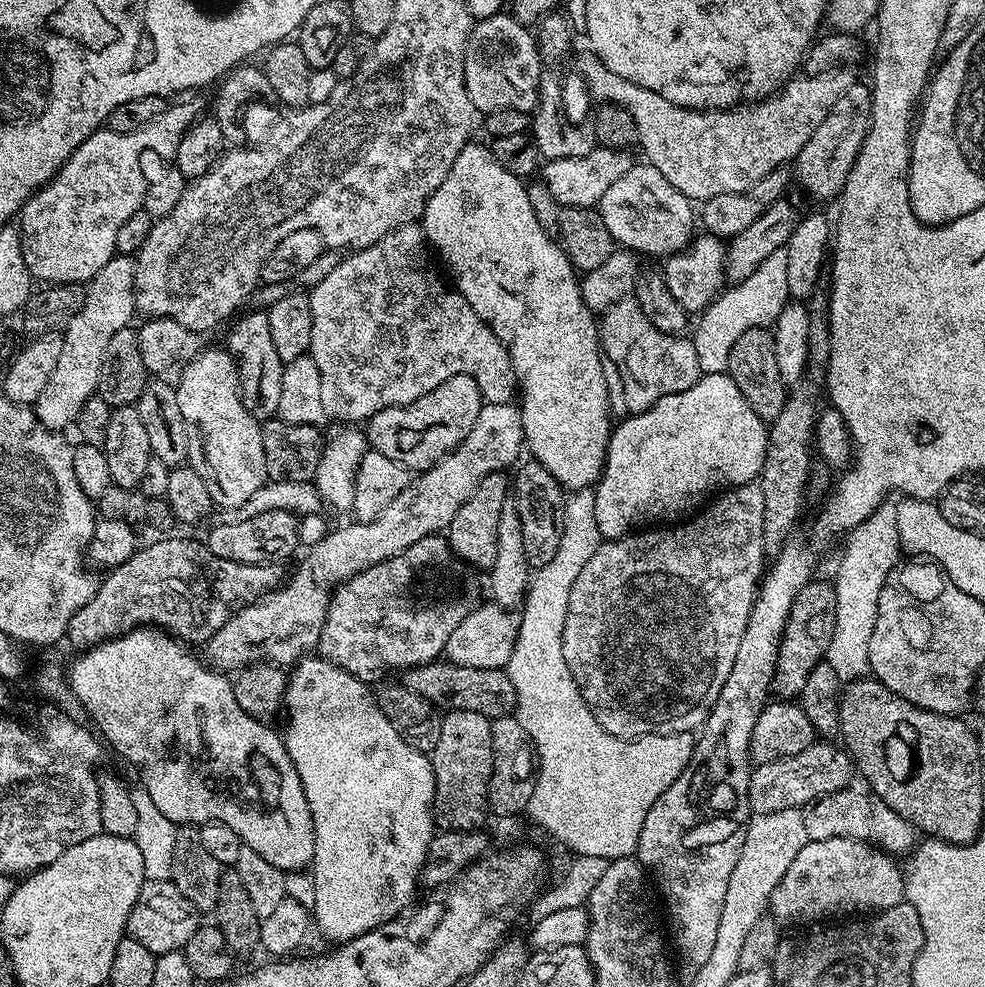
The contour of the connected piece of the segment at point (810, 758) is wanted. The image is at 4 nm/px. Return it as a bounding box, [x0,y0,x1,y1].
[748,742,854,815]

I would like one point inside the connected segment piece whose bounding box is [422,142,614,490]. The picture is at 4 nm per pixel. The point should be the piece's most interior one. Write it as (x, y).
(515, 275)

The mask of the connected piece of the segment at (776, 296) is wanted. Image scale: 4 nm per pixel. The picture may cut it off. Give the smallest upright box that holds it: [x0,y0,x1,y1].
[698,248,789,374]

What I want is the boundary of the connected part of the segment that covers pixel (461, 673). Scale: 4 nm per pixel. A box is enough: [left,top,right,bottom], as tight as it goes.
[403,662,516,718]

